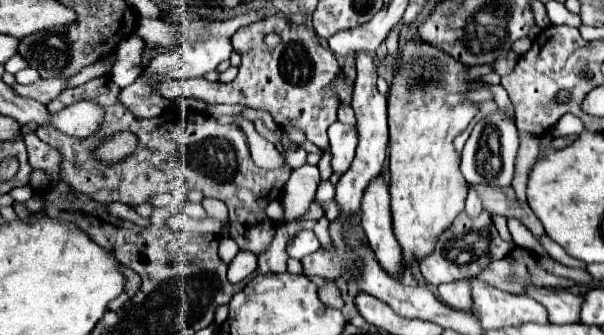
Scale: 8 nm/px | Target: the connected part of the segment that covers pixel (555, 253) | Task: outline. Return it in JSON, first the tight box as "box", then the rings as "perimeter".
{"box":[541,234,587,268],"perimeter":[[[543,234],[543,236],[541,236],[541,246],[545,248],[545,252],[547,252],[553,260],[557,260],[557,262],[561,262],[561,264],[575,266],[575,268],[585,268],[585,266],[587,266],[585,262],[579,262],[579,260],[571,258],[569,254],[565,254],[565,252],[555,244],[555,242],[551,242],[551,238],[549,238],[547,234]]]}

